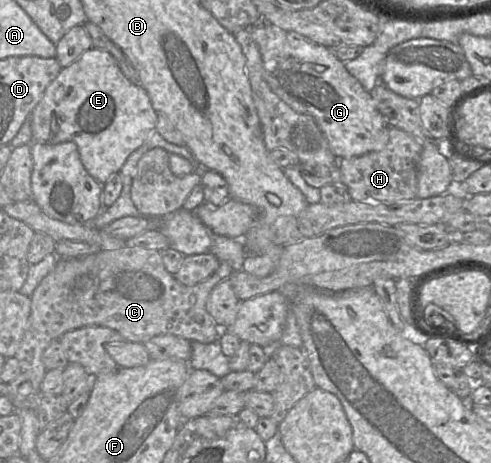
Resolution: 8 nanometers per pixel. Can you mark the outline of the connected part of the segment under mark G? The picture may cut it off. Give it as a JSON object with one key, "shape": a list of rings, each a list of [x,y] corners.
{"shape":[[[260,23],[251,27],[263,62],[265,80],[272,91],[294,111],[313,118],[325,136],[332,153],[339,159],[362,156],[385,148],[389,140],[389,125],[377,110],[368,91],[346,69],[333,50],[317,44],[297,33],[285,31],[275,25]]]}

